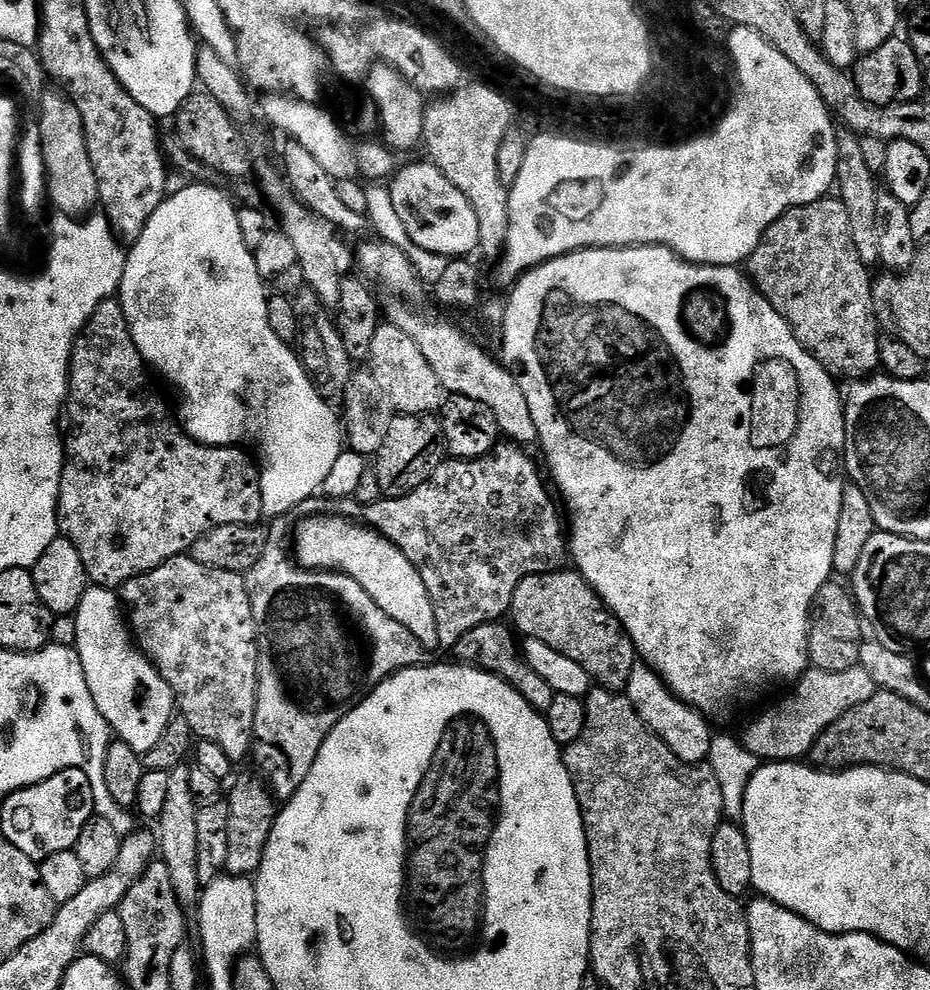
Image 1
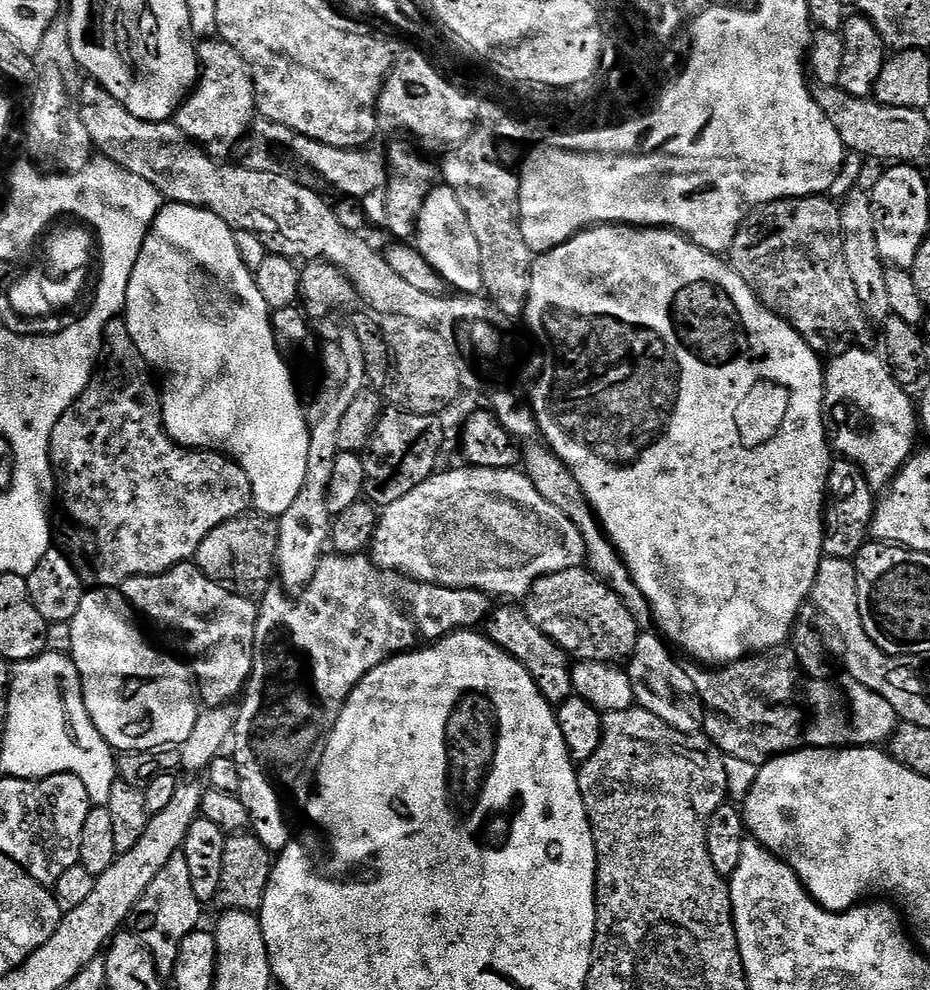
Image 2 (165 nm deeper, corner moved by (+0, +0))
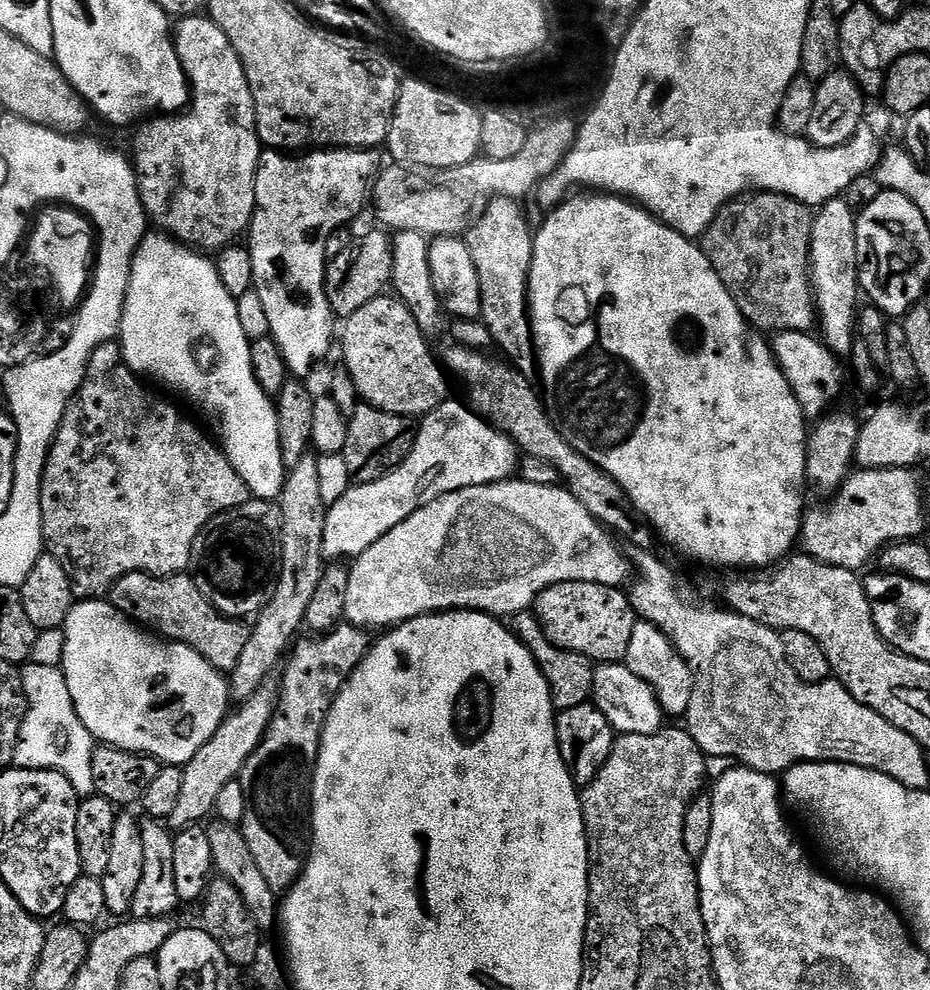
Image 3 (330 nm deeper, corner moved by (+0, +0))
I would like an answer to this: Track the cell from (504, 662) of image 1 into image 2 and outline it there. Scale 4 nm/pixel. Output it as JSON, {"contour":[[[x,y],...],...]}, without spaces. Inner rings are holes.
{"contour":[[[519,603],[501,604],[504,604],[501,608],[500,605],[493,607],[488,614],[488,619],[484,621],[482,625],[484,635],[490,642],[494,642],[494,646],[506,650],[506,654],[510,654],[522,666],[526,666],[526,674],[534,678],[538,690],[544,695],[548,704],[558,706],[569,700],[574,693],[572,691],[573,661],[568,653],[562,650],[562,646],[546,638],[546,634],[542,634],[542,630],[538,630],[534,622],[530,622],[526,610]]]}

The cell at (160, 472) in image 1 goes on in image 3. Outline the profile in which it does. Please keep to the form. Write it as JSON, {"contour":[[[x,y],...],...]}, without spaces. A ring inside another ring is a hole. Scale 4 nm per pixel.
{"contour":[[[104,368],[97,374],[96,380],[100,384],[104,384],[104,392],[92,392],[88,396],[88,401],[85,404],[73,403],[71,407],[64,413],[64,420],[60,424],[60,429],[56,432],[56,439],[52,446],[52,451],[48,453],[48,465],[44,467],[44,485],[40,488],[40,513],[44,519],[44,539],[47,547],[51,549],[55,555],[63,558],[69,565],[71,565],[72,583],[77,589],[80,588],[84,594],[104,594],[111,589],[113,584],[117,584],[121,578],[131,572],[149,572],[152,576],[174,576],[177,574],[184,574],[189,571],[188,563],[192,560],[192,552],[194,556],[194,549],[197,547],[198,541],[204,531],[205,526],[211,522],[216,516],[220,516],[224,512],[230,511],[232,508],[241,508],[242,505],[248,503],[250,499],[249,488],[247,482],[244,481],[243,476],[240,476],[235,465],[232,464],[227,453],[217,441],[211,440],[198,425],[192,420],[187,420],[174,405],[168,400],[159,400],[152,392],[147,392],[142,385],[139,384],[137,377],[132,374],[125,374],[126,376],[116,376],[116,372],[112,368]]]}

